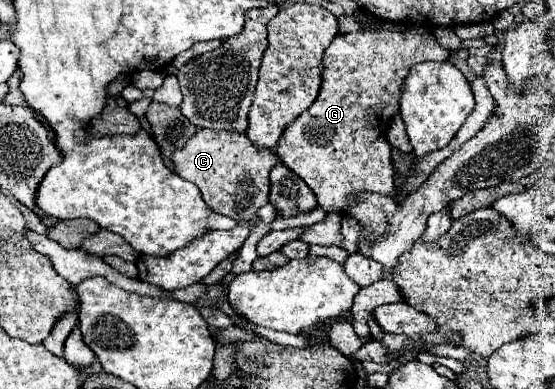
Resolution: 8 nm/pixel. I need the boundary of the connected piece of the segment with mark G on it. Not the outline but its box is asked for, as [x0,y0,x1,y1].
[277,26,449,212]

